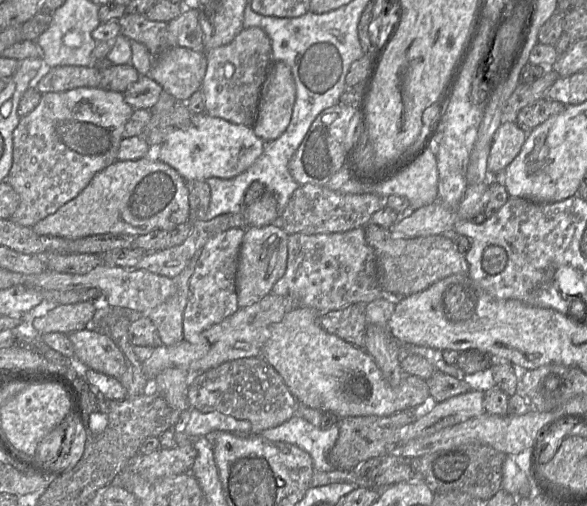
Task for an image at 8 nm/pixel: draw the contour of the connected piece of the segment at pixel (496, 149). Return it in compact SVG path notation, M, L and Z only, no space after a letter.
M516 122L501 124L494 136L487 161L490 178L493 174L505 171L519 154L527 135Z

